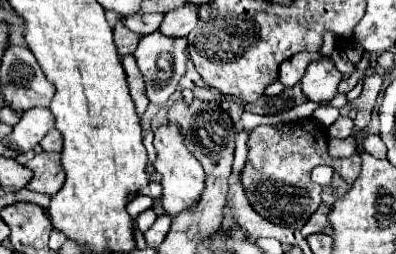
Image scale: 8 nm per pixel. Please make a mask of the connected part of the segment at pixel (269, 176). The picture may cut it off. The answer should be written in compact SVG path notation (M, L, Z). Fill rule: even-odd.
M314 119L286 123L280 131L276 125L258 125L252 129L248 139L248 161L240 173L240 183L246 189L252 209L260 217L280 227L302 229L308 217L320 205L320 187L312 185L310 181L310 171L316 165L330 165L347 184L354 182L360 173L358 153L348 158L334 159L326 151L326 141L326 127L322 127Z

